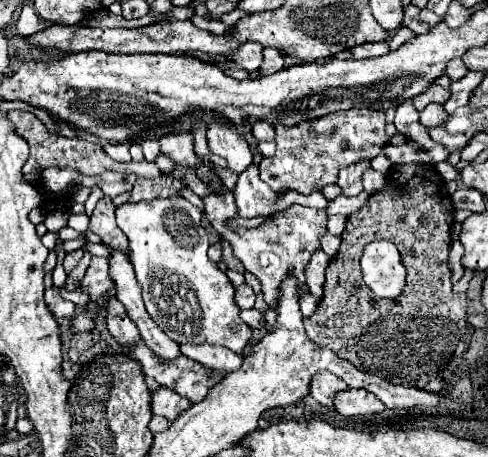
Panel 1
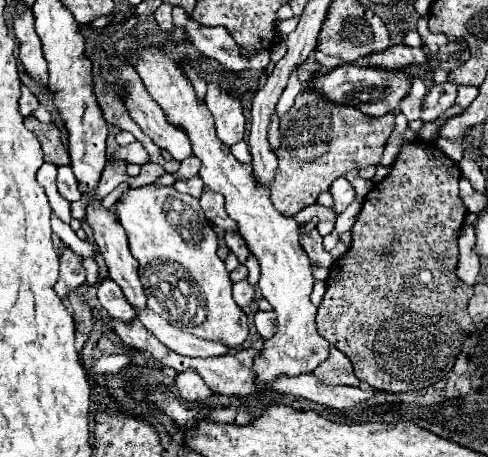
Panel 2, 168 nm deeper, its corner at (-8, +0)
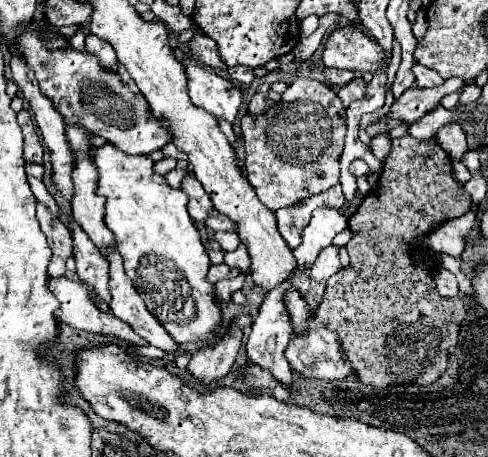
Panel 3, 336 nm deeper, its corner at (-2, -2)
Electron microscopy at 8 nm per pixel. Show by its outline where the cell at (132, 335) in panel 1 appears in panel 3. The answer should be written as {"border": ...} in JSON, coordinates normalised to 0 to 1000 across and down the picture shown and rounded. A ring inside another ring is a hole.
{"border":[[[143,477],[143,508],[148,508],[148,534],[152,534],[152,569],[156,569],[156,600],[168,617],[193,630],[201,639],[209,665],[225,665],[225,639],[221,639],[221,578],[201,543],[193,543],[193,530],[176,516],[176,508],[164,499],[164,490]]]}

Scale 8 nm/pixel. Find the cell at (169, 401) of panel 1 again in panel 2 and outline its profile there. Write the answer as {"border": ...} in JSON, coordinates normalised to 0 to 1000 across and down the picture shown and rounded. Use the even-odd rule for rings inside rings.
{"border":[[[381,810],[361,823],[361,853],[365,853],[365,867],[385,884],[406,884],[434,867],[418,832],[398,810]]]}

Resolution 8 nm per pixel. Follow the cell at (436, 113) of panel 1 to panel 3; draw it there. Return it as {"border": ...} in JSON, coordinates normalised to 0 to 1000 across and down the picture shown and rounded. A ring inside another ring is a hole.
{"border":[[[918,171],[906,188],[898,193],[836,193],[816,219],[807,219],[807,228],[799,232],[795,249],[787,249],[791,258],[803,263],[824,263],[824,267],[852,267],[861,263],[873,245],[881,245],[889,232],[902,228],[902,219],[914,206],[934,201],[939,193],[951,188],[951,175],[943,171]]]}

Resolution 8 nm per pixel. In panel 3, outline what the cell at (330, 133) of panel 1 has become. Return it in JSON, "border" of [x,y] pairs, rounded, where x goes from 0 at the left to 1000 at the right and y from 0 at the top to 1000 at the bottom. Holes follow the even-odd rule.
{"border":[[[607,171],[574,223],[541,249],[500,249],[492,263],[504,328],[504,381],[533,442],[557,464],[598,451],[693,403],[693,346],[705,324],[705,232],[660,179]]]}

